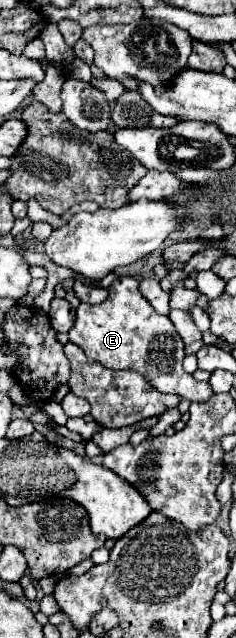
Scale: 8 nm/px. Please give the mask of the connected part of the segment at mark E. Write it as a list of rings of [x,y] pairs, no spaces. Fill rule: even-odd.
[[[122,277],[108,289],[108,299],[100,305],[80,303],[76,309],[76,321],[68,331],[72,343],[76,343],[90,359],[108,369],[130,369],[140,373],[162,393],[174,393],[190,403],[208,403],[214,391],[208,381],[196,381],[182,369],[184,343],[176,327],[168,317],[158,315],[148,299],[138,291],[140,281],[134,277]]]

